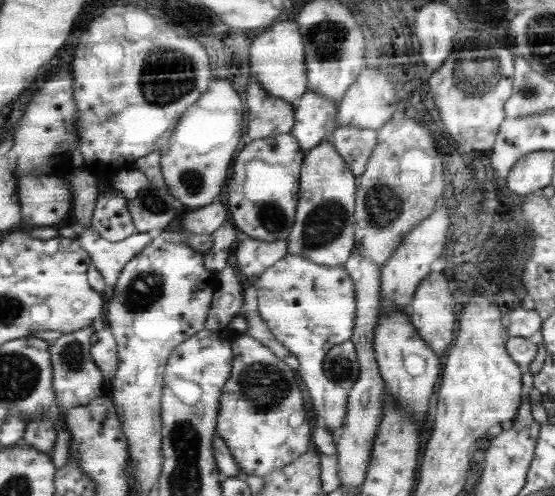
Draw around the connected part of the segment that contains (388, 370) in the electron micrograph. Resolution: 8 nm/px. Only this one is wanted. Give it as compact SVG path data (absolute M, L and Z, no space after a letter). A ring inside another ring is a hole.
M391 309L391 313L380 315L375 325L375 336L373 337L373 352L377 360L379 375L388 390L399 403L400 410L406 410L413 415L417 422L423 422L425 412L429 408L429 396L433 394L433 386L441 372L441 362L437 353L431 352L430 345L419 336L419 330L414 326L409 312ZM418 354L425 359L425 373L421 376L411 376L403 364L405 356Z

